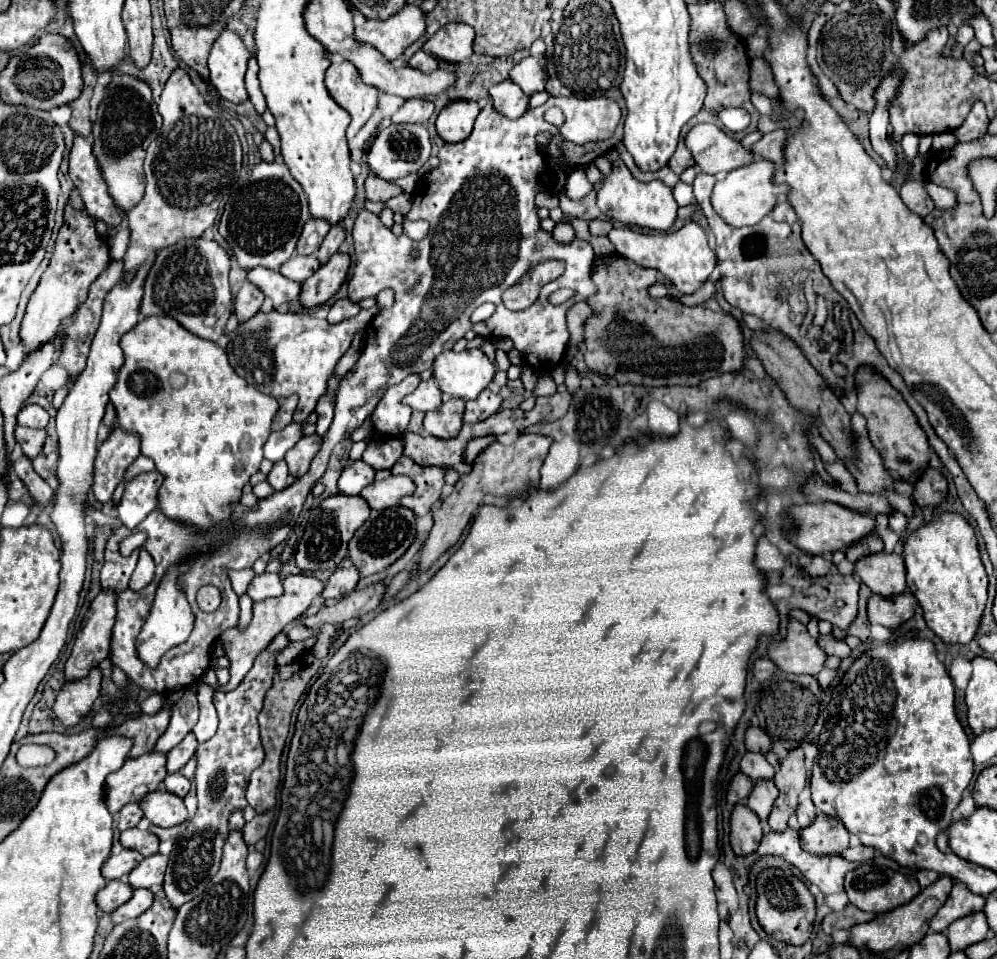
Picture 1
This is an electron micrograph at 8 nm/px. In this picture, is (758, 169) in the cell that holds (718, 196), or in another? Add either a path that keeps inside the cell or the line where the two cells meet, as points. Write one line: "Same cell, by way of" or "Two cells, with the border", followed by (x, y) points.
Same cell, by way of (720, 196)

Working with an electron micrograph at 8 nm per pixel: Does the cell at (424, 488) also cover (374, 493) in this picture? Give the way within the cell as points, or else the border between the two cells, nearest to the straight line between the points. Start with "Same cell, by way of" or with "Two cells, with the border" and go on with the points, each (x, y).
Two cells, with the border (391, 475), (407, 476), (407, 478), (414, 482), (414, 492), (401, 498), (398, 505)

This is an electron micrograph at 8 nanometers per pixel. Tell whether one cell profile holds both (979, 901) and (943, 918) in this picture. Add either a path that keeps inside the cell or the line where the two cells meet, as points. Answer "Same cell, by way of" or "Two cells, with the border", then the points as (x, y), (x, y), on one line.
Same cell, by way of (955, 912)

